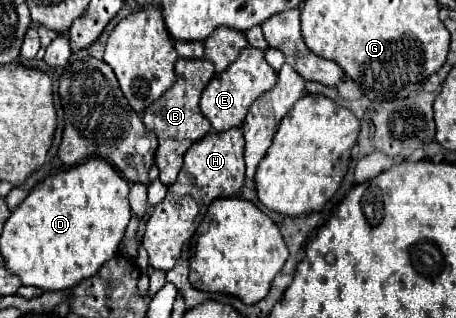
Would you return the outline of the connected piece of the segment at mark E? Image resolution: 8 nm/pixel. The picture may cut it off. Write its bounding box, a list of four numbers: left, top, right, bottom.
[200,46,278,132]

